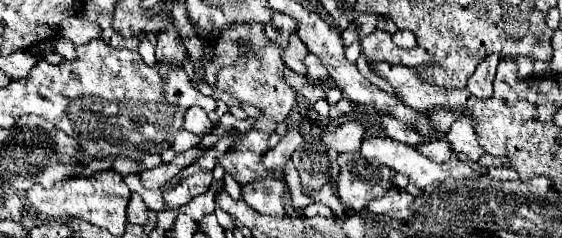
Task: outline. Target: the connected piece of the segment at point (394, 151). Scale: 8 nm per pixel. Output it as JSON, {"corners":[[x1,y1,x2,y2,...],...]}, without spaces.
{"corners":[[367,137,363,143,361,143,361,155,371,159,371,161,377,161,377,163,383,163,383,165,389,165,391,169,407,175,411,179,411,183,415,183,417,187,427,187,431,185,433,181,445,181,447,177,455,177,455,179,467,179,467,177,479,177,477,171,473,171,467,163,459,161,457,157,445,161,445,163,433,163,431,159,425,159,421,157,421,153,411,147,411,145,405,145,405,143,399,143,399,141,393,141,389,137]]}

